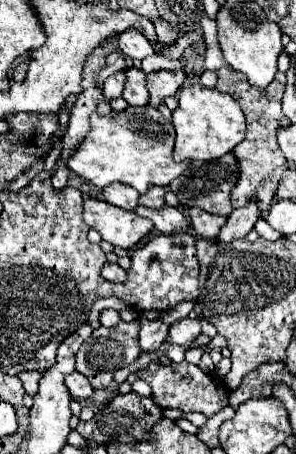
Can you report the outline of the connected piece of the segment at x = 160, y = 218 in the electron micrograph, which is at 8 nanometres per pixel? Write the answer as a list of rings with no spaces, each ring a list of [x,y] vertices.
[[[138,206],[138,208],[136,208],[136,214],[144,216],[144,218],[150,218],[150,220],[154,222],[156,230],[158,230],[158,232],[162,232],[162,234],[186,232],[186,230],[190,228],[188,218],[186,218],[178,208],[172,208],[172,206],[162,208],[162,212],[150,212],[148,208]]]

